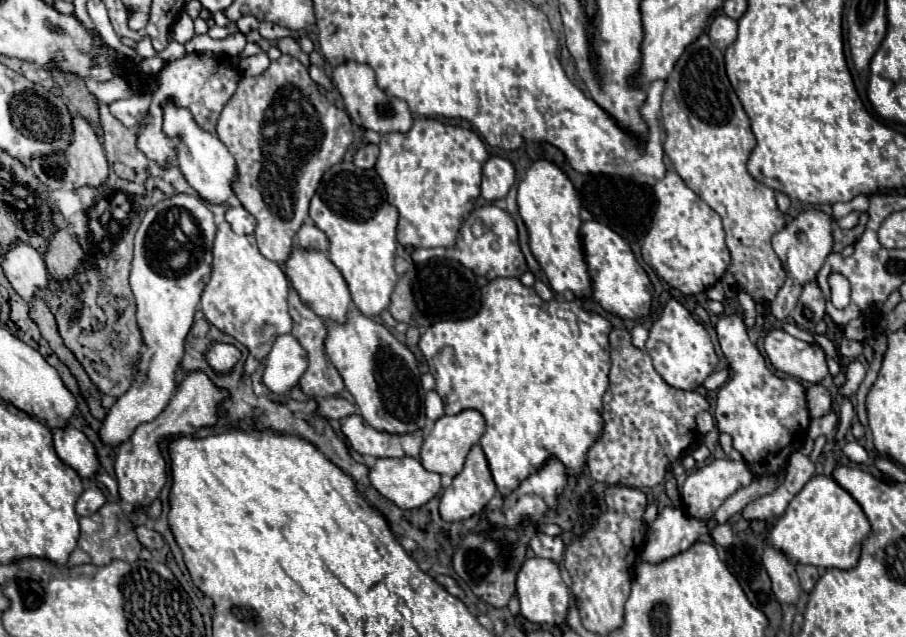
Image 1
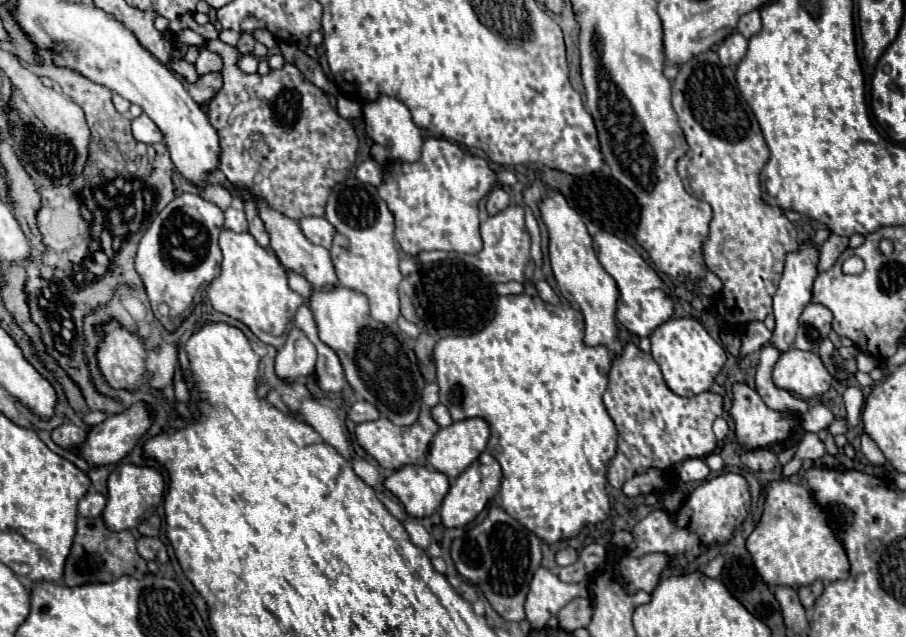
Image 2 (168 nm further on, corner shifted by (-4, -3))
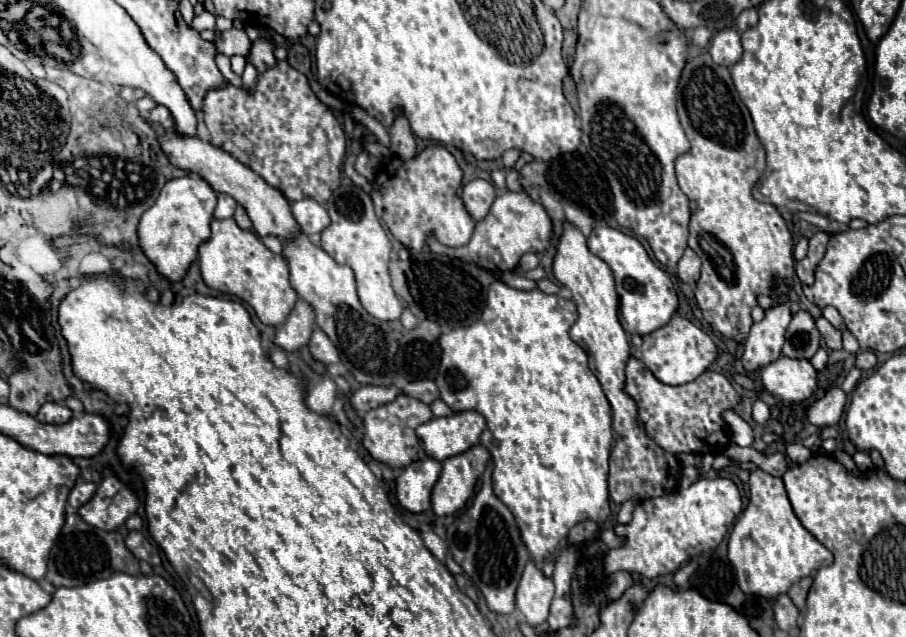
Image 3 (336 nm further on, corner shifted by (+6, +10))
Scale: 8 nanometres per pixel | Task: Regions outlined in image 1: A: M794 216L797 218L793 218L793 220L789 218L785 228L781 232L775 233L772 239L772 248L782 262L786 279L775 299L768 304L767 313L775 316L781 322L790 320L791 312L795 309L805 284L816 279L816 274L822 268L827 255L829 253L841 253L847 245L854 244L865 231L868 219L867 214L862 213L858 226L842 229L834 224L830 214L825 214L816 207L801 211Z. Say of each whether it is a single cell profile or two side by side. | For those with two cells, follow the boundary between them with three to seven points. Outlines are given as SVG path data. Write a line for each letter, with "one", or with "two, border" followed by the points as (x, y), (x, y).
A: two, border (835, 225), (831, 228), (832, 252)

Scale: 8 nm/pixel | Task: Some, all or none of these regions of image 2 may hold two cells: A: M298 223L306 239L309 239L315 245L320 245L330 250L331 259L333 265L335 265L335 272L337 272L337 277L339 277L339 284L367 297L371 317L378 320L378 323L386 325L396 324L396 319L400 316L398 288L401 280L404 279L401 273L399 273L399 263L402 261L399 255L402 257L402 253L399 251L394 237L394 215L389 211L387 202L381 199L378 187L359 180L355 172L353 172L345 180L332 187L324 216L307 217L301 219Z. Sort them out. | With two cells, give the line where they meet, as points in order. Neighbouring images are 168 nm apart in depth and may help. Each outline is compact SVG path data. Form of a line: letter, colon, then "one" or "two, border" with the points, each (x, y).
A: two, border (324, 216), (334, 229), (330, 249)

